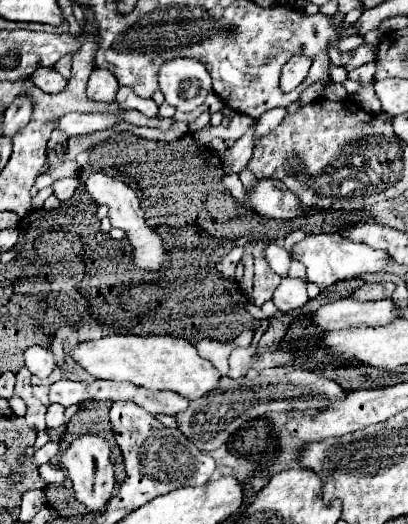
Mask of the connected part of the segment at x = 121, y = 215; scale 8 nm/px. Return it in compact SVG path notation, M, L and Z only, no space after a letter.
M94 171L90 173L86 179L84 179L84 187L86 191L92 195L94 201L102 203L102 205L108 205L110 209L110 221L114 227L120 227L126 231L130 243L134 245L134 261L140 269L146 269L146 271L158 271L158 269L164 269L166 267L166 255L164 255L164 249L162 249L162 241L160 241L160 235L154 233L154 229L150 229L146 223L144 223L144 213L140 209L140 201L136 197L136 191L122 179L118 177L112 177L104 171Z

